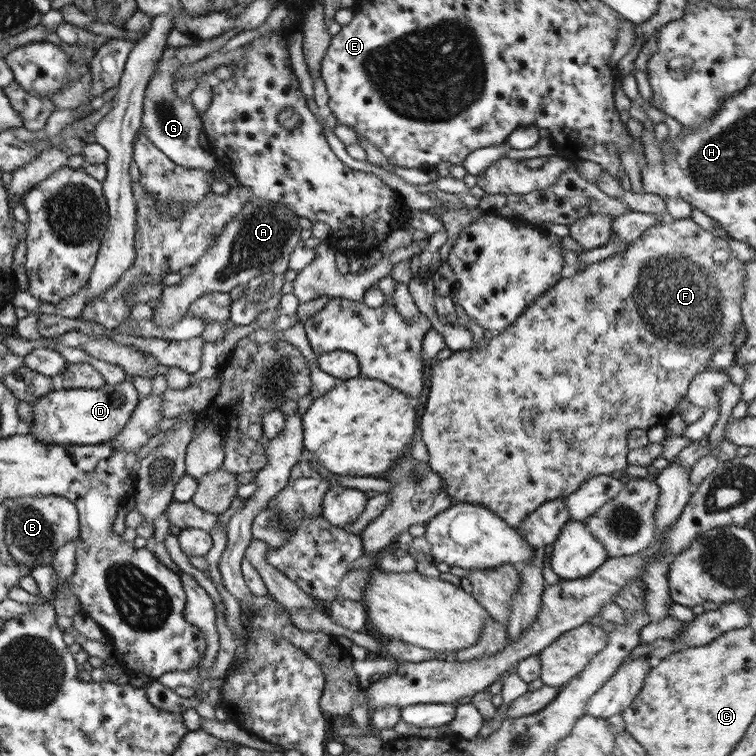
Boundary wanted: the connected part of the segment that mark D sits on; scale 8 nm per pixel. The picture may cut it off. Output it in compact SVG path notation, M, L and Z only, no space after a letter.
M126 374L125 379L116 385L105 384L97 390L79 388L53 389L32 405L33 425L31 425L31 429L24 429L23 425L23 431L27 431L33 438L37 438L39 442L50 443L51 446L99 445L111 441L122 431L135 405L138 403L137 391L135 391L135 387L129 383L129 379L133 376L137 376L137 374Z

